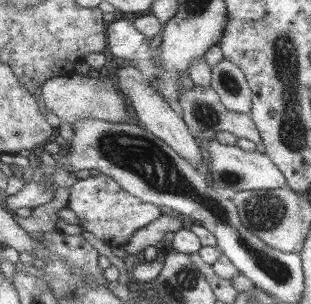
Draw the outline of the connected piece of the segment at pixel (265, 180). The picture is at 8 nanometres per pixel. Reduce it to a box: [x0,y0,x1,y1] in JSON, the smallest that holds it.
[199,139,288,192]

